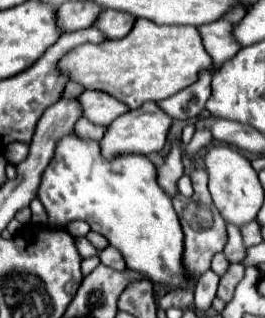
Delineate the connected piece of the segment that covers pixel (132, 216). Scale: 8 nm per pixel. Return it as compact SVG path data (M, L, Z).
M67 135L57 143L37 195L47 209L49 227L63 229L69 221L83 219L121 251L127 269L171 291L189 287L191 277L183 265L185 235L171 199L157 185L155 165L147 157L121 155L119 159L105 161L101 159L97 141Z

